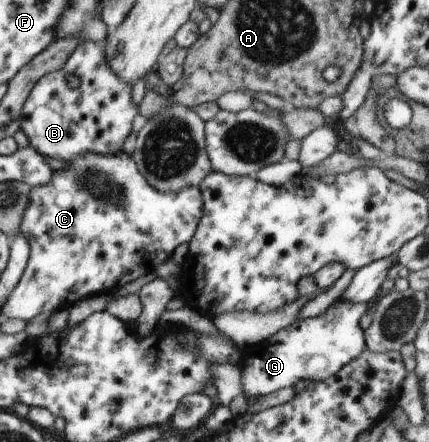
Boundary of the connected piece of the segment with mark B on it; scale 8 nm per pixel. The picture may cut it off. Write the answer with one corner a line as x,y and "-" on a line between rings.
81,41
73,50
69,60
57,72
50,72
40,78
31,89
23,104
20,128
29,139
29,144
43,156
61,158
66,162
79,154
117,154
123,151
123,144
131,134
133,118
139,112
139,105
132,100
133,85
123,82
105,60
105,48
100,43

